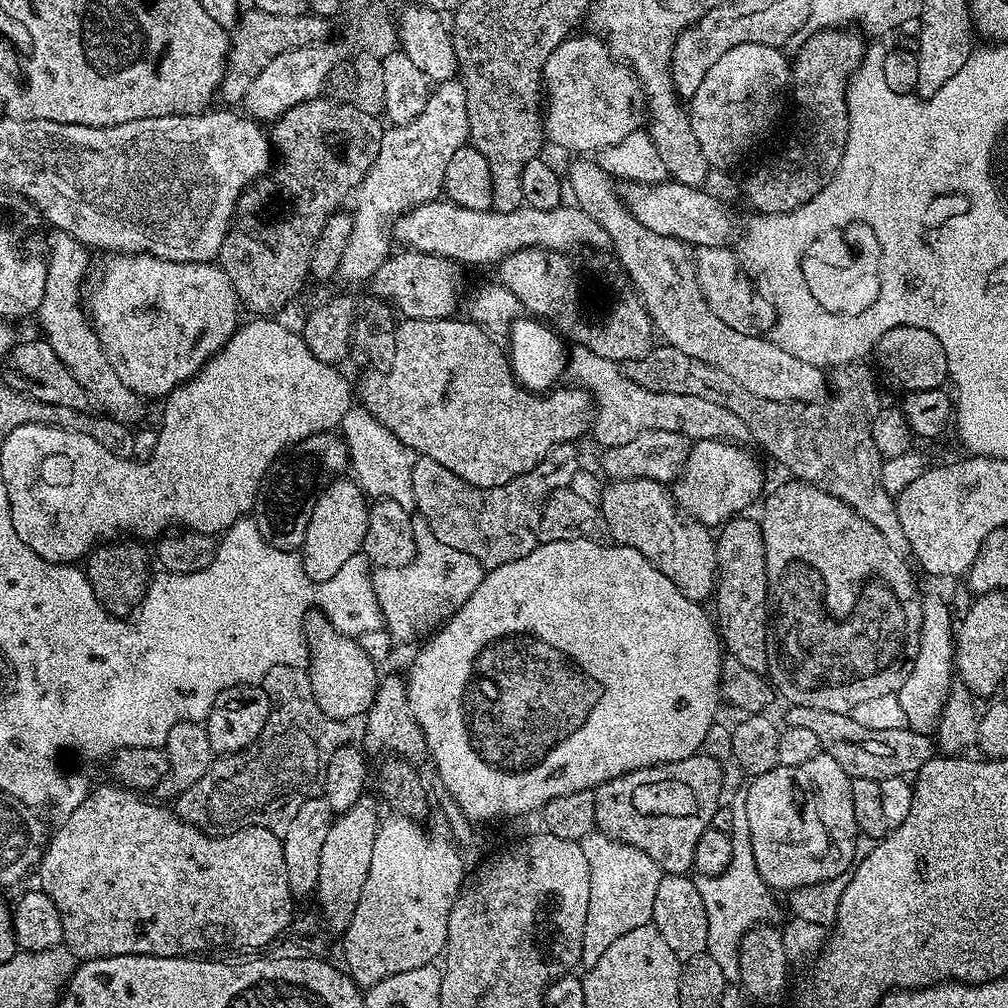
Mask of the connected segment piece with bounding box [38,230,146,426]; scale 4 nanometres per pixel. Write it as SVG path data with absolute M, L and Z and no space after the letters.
M56 230L51 234L53 236L48 240L48 256L46 255L48 266L46 290L38 313L40 328L45 332L41 333L46 337L54 354L62 358L66 370L74 374L78 386L86 390L89 401L93 405L97 404L95 407L103 415L129 426L139 425L143 421L140 419L144 416L145 397L130 390L124 385L122 378L114 374L100 341L97 339L96 330L92 327L82 307L82 300L79 300L80 286L86 274L91 253L87 245L80 243L66 232Z

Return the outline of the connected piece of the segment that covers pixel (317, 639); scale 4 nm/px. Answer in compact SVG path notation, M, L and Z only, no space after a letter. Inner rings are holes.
M305 612L302 623L308 643L306 671L310 678L314 702L318 702L322 714L335 720L352 722L355 716L363 717L374 702L378 683L377 661L372 660L366 650L362 650L359 639L339 632L323 612Z

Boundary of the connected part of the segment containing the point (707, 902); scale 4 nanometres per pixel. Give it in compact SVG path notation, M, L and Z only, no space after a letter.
M738 790L732 796L730 807L734 814L734 830L730 833L734 855L730 858L730 866L717 876L695 877L698 894L702 894L702 906L706 906L706 922L708 923L708 955L722 966L728 982L739 981L740 978L740 940L750 929L771 921L776 912L776 904L772 901L773 889L758 874L758 862L754 862L754 846L750 838L750 817L746 811L746 791Z

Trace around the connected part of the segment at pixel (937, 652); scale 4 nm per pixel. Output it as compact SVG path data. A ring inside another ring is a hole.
M925 595L922 599L922 630L920 649L912 663L910 674L899 690L902 710L906 710L908 727L916 732L931 733L939 725L944 703L954 687L955 629L954 613L949 601L940 596Z

